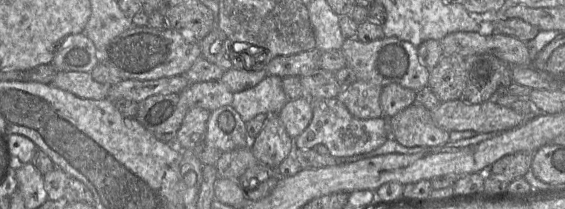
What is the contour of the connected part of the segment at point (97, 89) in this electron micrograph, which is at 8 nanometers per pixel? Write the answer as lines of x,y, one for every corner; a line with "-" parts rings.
58,72
49,84
85,99
106,99
111,86
95,81
89,72

